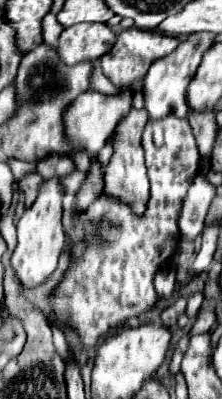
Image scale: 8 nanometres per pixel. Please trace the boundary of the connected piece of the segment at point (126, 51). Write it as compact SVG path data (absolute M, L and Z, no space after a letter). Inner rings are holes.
M128 28L124 32L120 32L116 44L100 58L102 60L102 72L106 78L110 78L110 82L114 86L132 86L132 82L138 82L144 78L144 74L148 72L150 64L156 58L162 58L164 54L170 54L174 48L178 46L178 40L174 36L156 32L156 30L140 30L140 28Z

